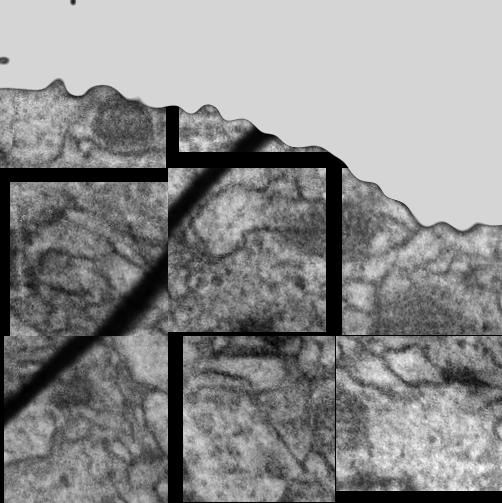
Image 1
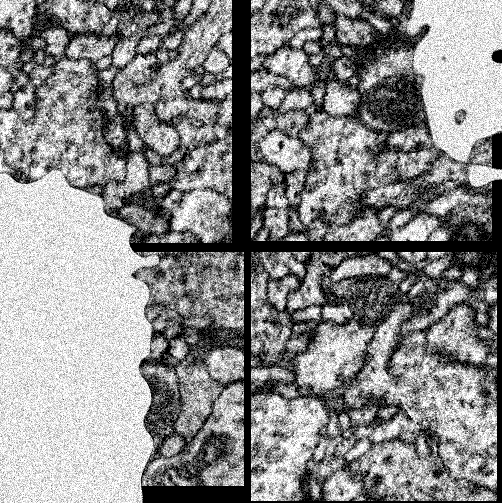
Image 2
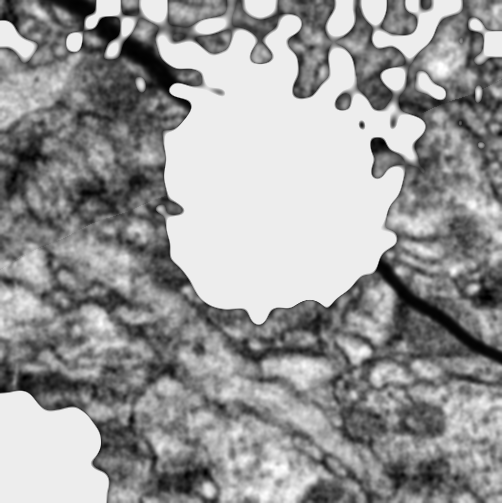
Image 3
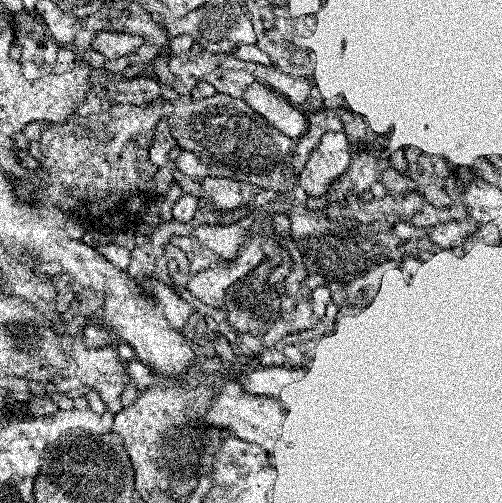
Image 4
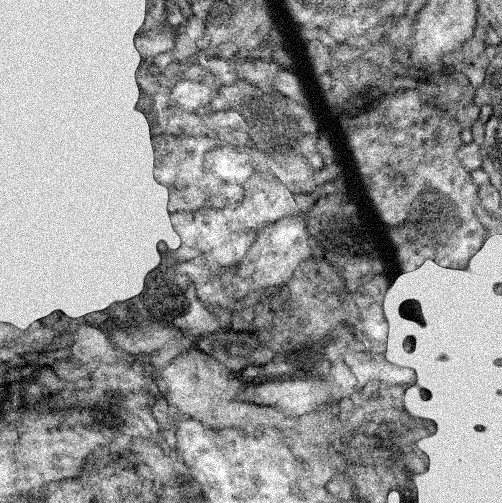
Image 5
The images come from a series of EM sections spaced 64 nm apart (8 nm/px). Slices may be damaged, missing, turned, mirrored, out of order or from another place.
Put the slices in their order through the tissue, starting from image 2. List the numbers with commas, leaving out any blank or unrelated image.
2, 1, 5, 3, 4

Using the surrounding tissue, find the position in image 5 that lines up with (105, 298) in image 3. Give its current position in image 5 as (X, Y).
(102, 324)

